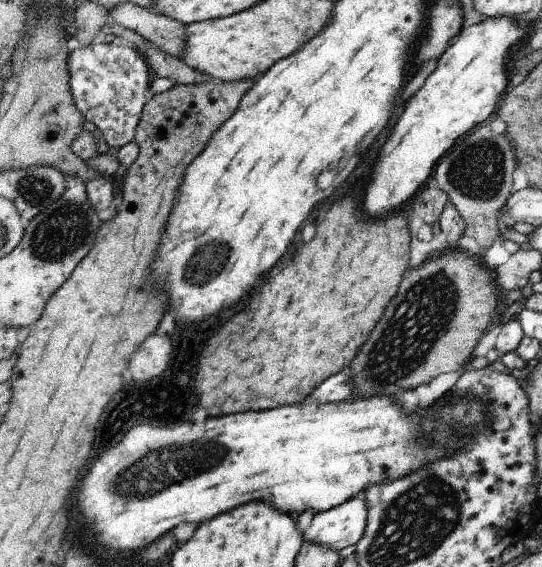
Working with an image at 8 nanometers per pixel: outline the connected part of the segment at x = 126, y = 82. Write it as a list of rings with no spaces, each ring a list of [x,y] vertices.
[[[112,43],[89,44],[70,52],[71,94],[78,109],[103,134],[109,147],[107,154],[116,155],[126,144],[133,143],[147,100],[143,94],[149,84],[149,68],[133,48],[117,48]]]

